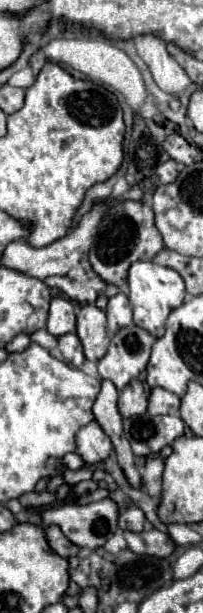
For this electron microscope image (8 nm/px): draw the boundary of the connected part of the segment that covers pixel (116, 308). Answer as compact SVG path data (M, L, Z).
M117 293L115 297L111 297L107 307L105 307L105 313L107 313L107 319L109 319L109 325L107 325L109 335L115 335L119 329L133 323L131 305L129 305L129 299L127 299L125 293Z

